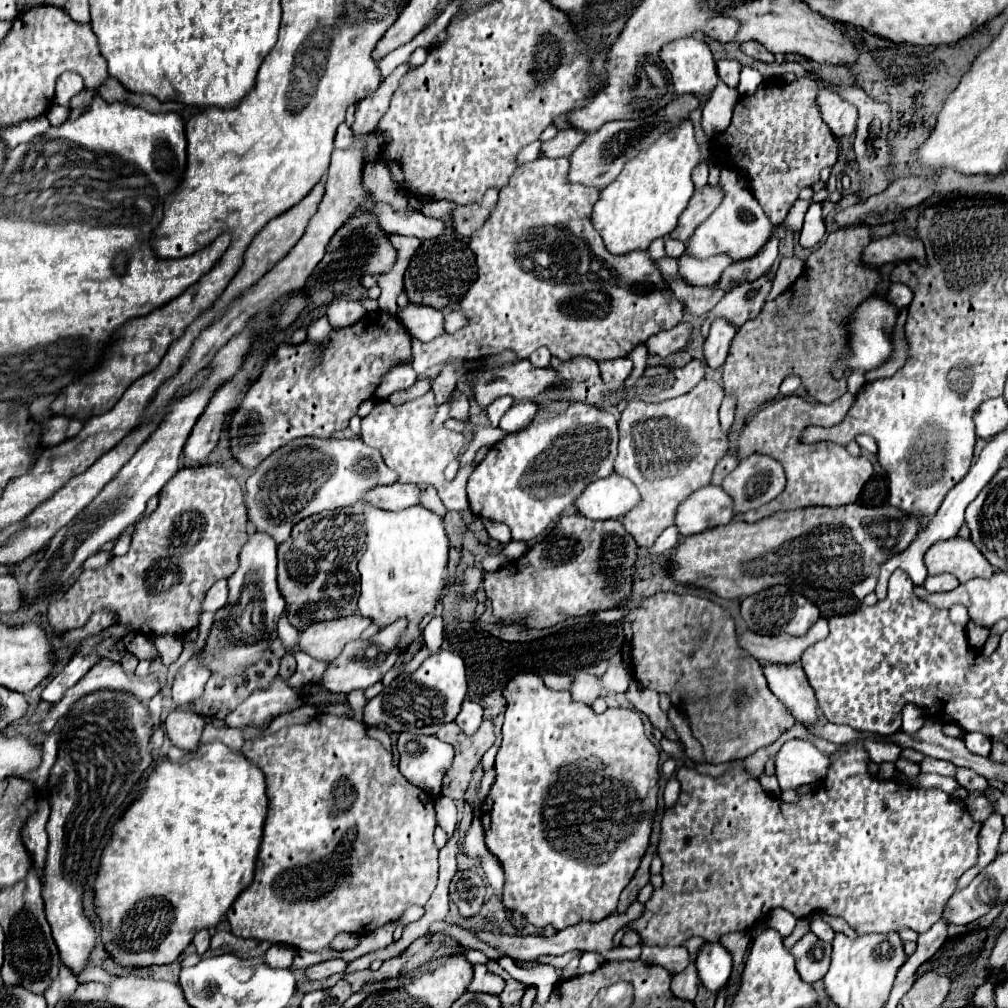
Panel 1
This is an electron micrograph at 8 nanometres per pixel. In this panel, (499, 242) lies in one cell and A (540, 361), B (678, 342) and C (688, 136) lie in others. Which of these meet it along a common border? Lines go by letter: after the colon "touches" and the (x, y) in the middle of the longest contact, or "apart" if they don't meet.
A: touches (541, 347)
B: touches (661, 331)
C: touches (602, 236)

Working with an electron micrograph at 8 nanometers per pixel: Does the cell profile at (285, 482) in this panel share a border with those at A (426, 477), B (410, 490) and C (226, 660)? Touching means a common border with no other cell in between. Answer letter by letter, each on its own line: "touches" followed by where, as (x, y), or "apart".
A: touches (381, 456)
B: touches (374, 488)
C: touches (268, 535)

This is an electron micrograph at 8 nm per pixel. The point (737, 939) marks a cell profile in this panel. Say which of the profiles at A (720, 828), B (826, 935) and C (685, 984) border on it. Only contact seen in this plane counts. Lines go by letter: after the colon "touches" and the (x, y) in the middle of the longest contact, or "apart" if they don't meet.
A: touches (734, 931)
B: apart
C: apart

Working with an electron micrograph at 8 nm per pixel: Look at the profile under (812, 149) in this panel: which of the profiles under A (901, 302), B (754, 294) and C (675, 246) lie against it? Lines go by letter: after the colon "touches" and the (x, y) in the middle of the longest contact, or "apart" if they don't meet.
A: apart
B: apart
C: apart

